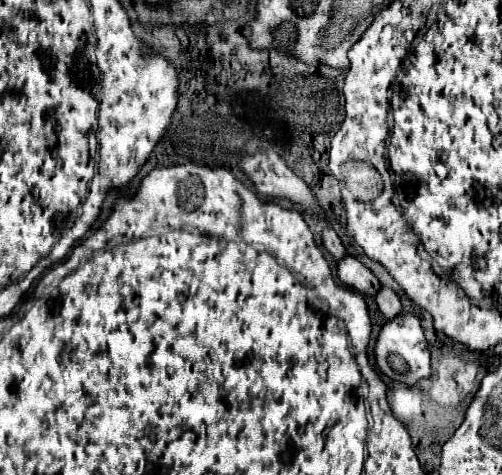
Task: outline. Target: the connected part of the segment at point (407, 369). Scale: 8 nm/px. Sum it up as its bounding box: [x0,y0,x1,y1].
[375,312,431,386]

